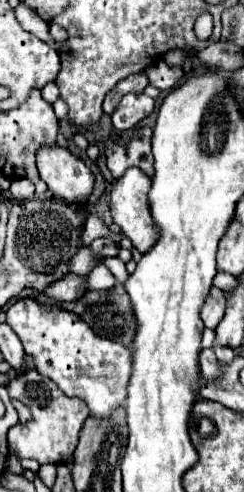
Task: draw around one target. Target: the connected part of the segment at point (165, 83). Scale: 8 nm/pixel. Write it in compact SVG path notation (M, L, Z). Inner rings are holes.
M162 59L158 61L156 67L148 67L144 73L148 75L150 85L160 89L160 91L174 89L178 85L178 81L184 77L184 69L182 67L168 67Z

